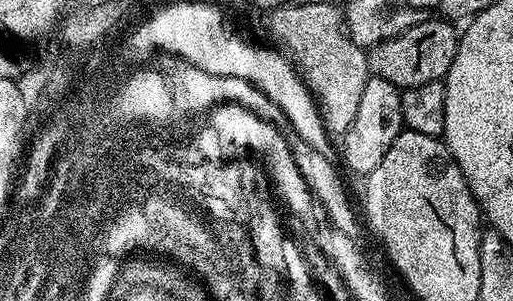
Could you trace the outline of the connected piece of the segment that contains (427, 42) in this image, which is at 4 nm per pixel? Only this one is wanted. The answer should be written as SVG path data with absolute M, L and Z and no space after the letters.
M420 18L419 23L405 29L405 33L370 48L367 51L370 74L381 77L400 89L446 80L449 65L453 65L453 57L457 53L460 32L457 27L455 31L454 22L440 18Z

